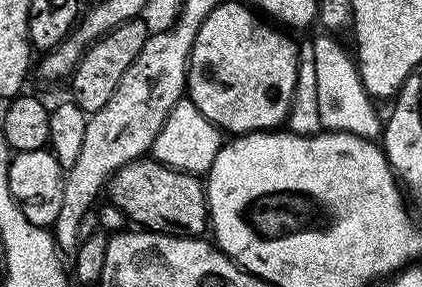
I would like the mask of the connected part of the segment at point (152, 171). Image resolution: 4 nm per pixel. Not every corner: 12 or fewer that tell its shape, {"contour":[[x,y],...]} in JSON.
{"contour":[[144,156],[109,181],[110,205],[158,234],[203,236],[194,174]]}

